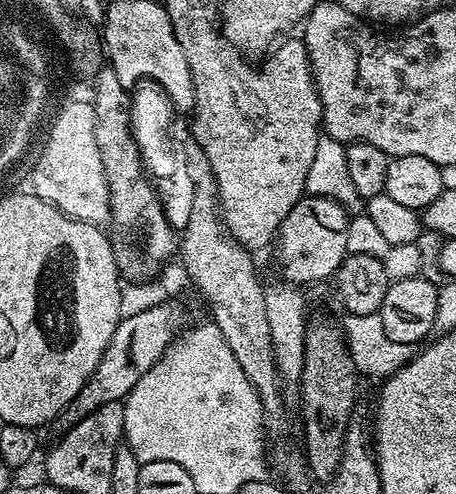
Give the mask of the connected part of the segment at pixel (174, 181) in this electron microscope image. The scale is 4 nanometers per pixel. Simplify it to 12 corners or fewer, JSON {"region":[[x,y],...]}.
{"region":[[158,81],[131,89],[130,127],[142,168],[176,232],[195,189],[176,111]]}

